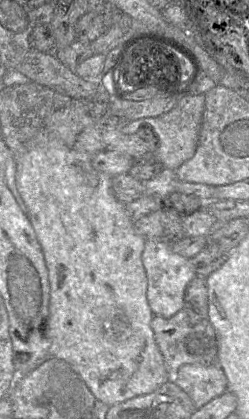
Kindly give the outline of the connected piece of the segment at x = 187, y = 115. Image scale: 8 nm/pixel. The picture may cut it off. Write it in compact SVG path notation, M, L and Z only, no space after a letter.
M194 93L180 97L178 103L169 112L158 117L123 122L121 131L125 134L134 134L142 127L151 128L158 138L155 159L161 163L164 169L176 171L195 154L204 112L204 103L203 94Z

